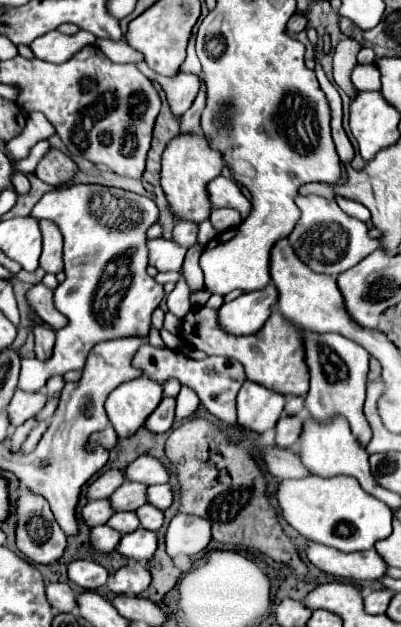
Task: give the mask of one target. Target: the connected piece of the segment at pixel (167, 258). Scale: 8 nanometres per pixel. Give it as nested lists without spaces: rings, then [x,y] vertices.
[[[149,239],[149,265],[157,267],[159,271],[181,271],[183,257],[187,249],[177,247],[177,243],[167,239]]]

